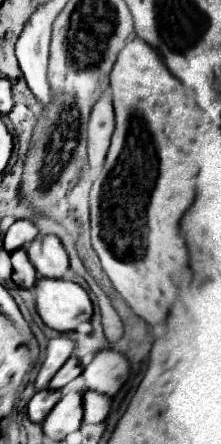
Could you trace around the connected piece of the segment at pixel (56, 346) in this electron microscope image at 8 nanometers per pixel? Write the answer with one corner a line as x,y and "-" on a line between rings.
68,337
50,339
46,359
36,377
36,391
48,389
48,381
56,375
56,369
60,369
60,365
64,365
64,361
68,361
68,357
72,357
74,349
76,349
76,341
72,341

